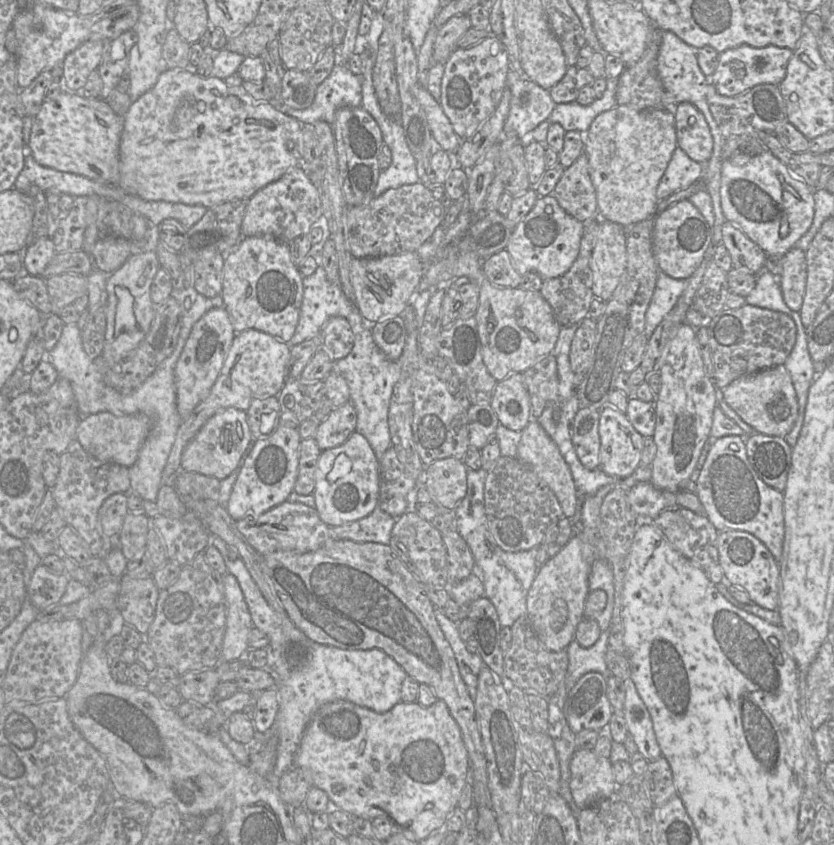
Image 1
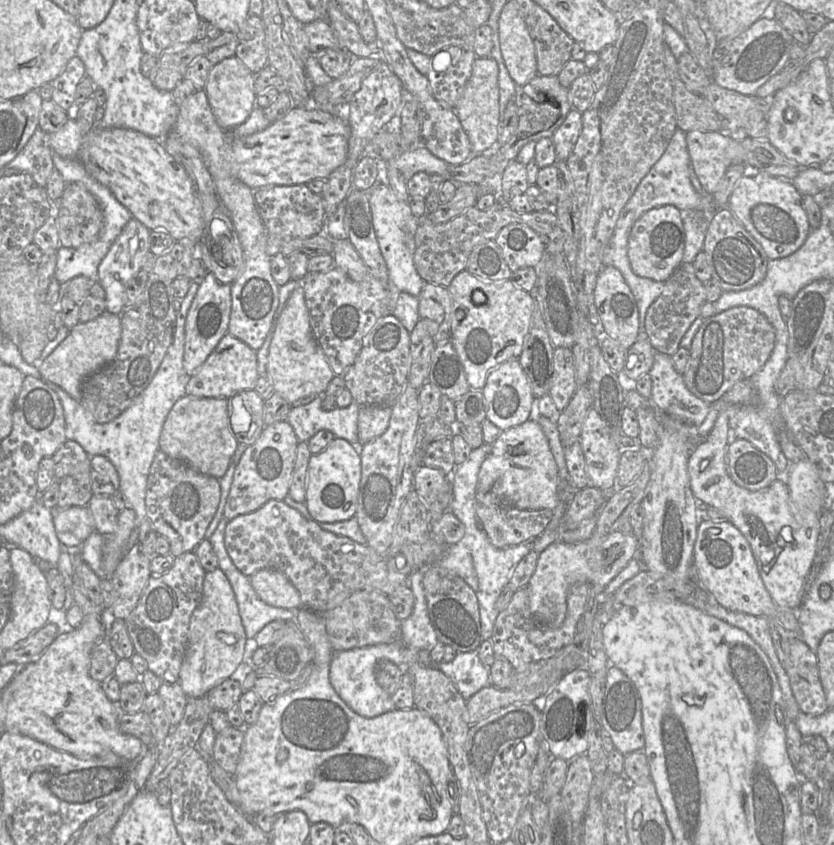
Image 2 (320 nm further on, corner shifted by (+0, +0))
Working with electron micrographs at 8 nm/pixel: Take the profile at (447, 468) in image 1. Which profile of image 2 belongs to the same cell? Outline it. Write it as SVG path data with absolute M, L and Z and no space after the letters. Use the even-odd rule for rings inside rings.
M421 465L414 474L414 490L426 505L430 505L440 494L451 491L450 475L438 468Z

